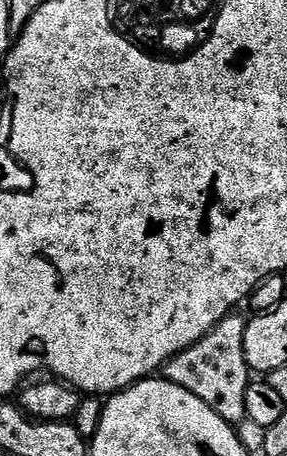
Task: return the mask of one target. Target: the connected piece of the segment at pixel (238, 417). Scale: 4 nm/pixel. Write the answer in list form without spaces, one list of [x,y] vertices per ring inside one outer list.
[[[240,314],[222,318],[222,322],[218,322],[218,326],[210,330],[210,334],[167,360],[162,369],[163,379],[202,398],[202,402],[206,402],[206,406],[210,406],[214,414],[233,426],[239,426],[246,418],[246,390],[250,383],[250,369],[244,349],[247,325],[248,320],[240,317]]]

